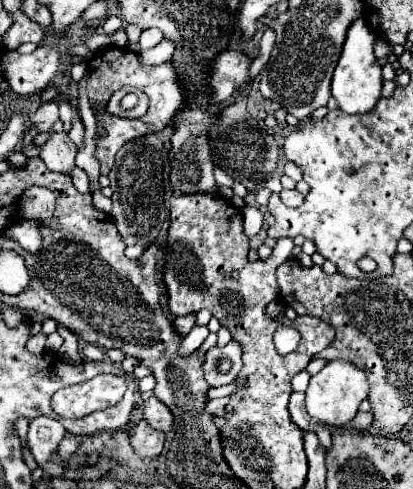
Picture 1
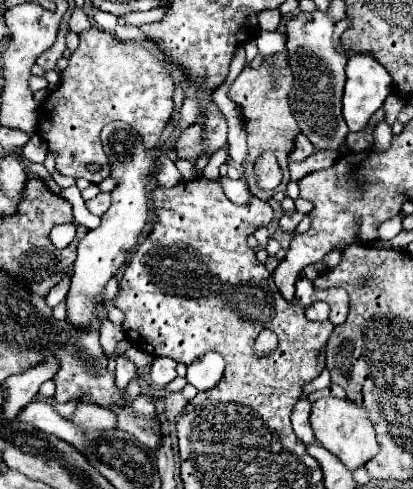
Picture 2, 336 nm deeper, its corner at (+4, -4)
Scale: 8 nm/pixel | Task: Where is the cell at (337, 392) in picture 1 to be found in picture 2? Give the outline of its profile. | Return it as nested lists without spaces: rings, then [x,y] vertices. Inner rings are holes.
[[[322,397],[314,401],[312,411],[310,411],[310,425],[318,443],[326,447],[328,451],[332,451],[350,471],[354,471],[358,465],[364,465],[378,451],[376,433],[368,417],[368,411],[350,399]]]

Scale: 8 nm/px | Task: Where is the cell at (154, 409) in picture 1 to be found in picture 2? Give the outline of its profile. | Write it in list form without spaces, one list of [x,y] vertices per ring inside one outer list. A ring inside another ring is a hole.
[[[80,403],[72,421],[82,431],[106,431],[106,429],[116,429],[118,415],[110,409],[104,409],[104,407],[94,407],[94,405],[82,405]]]

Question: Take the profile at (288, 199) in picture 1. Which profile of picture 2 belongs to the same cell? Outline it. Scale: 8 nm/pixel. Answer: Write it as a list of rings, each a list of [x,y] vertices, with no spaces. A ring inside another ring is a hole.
[[[292,211],[292,213],[284,213],[280,219],[280,227],[288,233],[292,233],[296,229],[296,225],[302,221],[302,213],[300,211]]]

